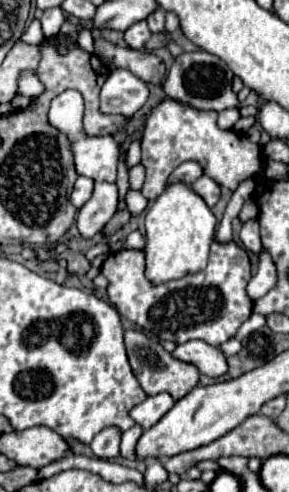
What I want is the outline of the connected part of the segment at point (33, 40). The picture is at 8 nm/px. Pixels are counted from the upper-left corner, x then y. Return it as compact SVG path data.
M34 18L34 20L32 20L30 28L22 34L22 40L30 42L30 44L38 44L38 42L42 40L42 34L40 34L40 20L38 20L38 18Z

